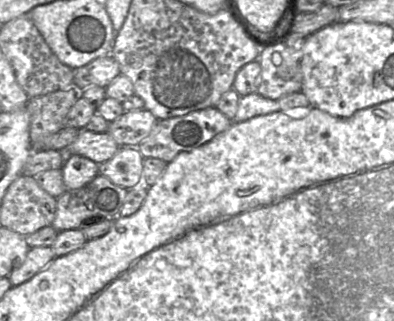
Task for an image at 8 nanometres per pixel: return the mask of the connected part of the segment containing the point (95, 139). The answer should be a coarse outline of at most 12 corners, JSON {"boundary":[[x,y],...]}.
{"boundary":[[80,130],[66,154],[97,164],[111,159],[120,146],[107,132]]}

